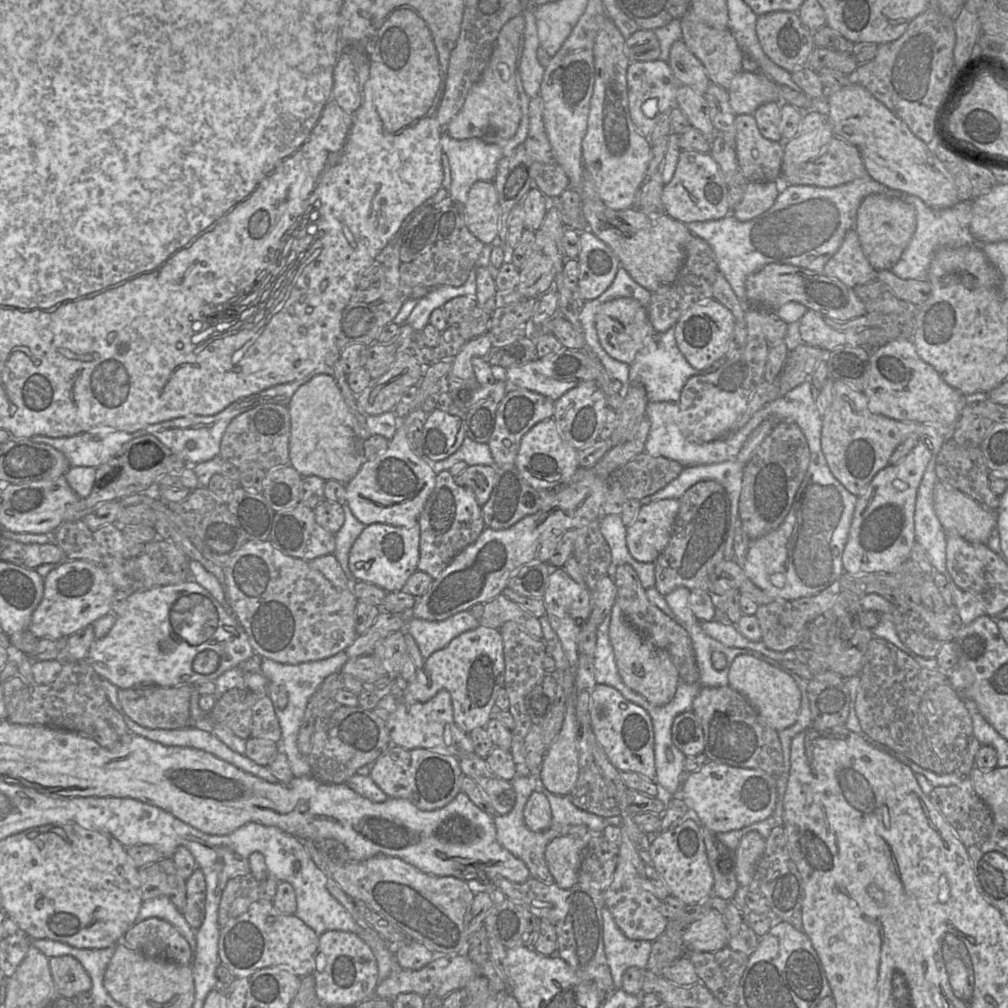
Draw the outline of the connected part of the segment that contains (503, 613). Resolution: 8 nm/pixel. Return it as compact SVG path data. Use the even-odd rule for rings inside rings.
M502 594L483 604L483 614L479 621L479 625L494 629L512 621L532 637L540 640L543 638L539 619Z

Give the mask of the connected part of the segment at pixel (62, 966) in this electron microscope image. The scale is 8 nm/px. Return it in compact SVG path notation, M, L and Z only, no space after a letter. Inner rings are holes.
M64 955L49 958L49 966L59 996L74 999L79 993L90 992L91 977L74 957Z

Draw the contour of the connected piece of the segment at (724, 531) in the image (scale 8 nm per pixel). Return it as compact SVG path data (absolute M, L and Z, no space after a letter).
M700 481L679 499L679 510L670 540L655 561L655 588L664 596L678 587L709 592L710 577L724 558L730 533L730 500L716 481Z

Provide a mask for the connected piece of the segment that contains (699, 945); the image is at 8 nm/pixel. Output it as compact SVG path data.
M709 910L684 931L683 944L688 952L716 952L727 947L728 931L725 920L717 910Z

